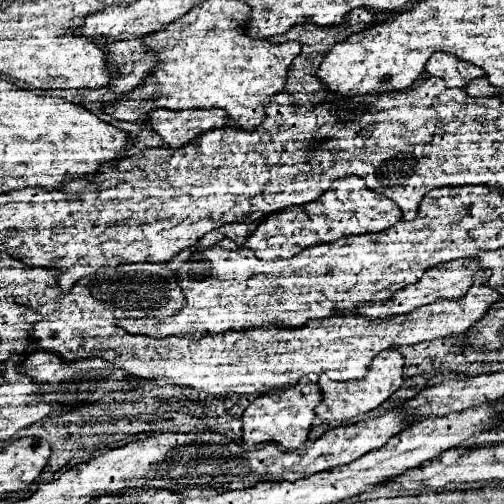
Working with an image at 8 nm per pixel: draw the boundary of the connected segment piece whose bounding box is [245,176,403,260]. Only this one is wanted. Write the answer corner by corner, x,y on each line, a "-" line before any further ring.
347,176
343,181
338,180
335,190
327,190
319,199
265,218
257,226
257,230
245,240
245,246
253,250
253,254
261,260
291,258
307,246
335,242
341,236
383,232
389,226
397,224
401,218
403,212
393,200
368,189
363,178

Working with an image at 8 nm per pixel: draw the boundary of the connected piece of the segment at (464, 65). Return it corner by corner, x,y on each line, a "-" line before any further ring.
435,52
427,66
425,66
429,76
439,76
445,80
445,84
449,88
465,88
471,80
483,76
483,68
471,64
471,62
463,62
461,58
455,58
453,54
443,54
443,52

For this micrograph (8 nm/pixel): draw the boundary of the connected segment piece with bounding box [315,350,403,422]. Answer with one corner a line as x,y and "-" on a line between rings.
383,350
375,356
367,378
361,380
347,380
347,382
333,382
325,374
319,376
319,388
323,392
321,404
315,408
317,416
323,420
349,420
359,414
367,414
381,406
389,396
393,396
403,384
403,356
397,350

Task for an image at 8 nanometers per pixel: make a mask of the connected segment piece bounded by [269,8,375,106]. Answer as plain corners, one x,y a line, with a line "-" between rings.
355,8
349,12
349,20
345,20
343,24
339,26
315,26
315,24
297,24
293,26
287,34
281,34
281,36
275,36
275,38
269,38
271,42
287,42
287,40
299,40
303,44
303,50
301,54
295,58
291,70
289,70
289,80
287,80
287,86
285,86
285,92
293,94
295,98
295,104
297,106
317,106
319,102
325,100
325,96
329,94
323,84
319,82
317,78
317,70
325,58
325,54
339,42
345,42
349,38
349,34
355,34
363,28
367,28
371,22
375,20
375,14
367,8

